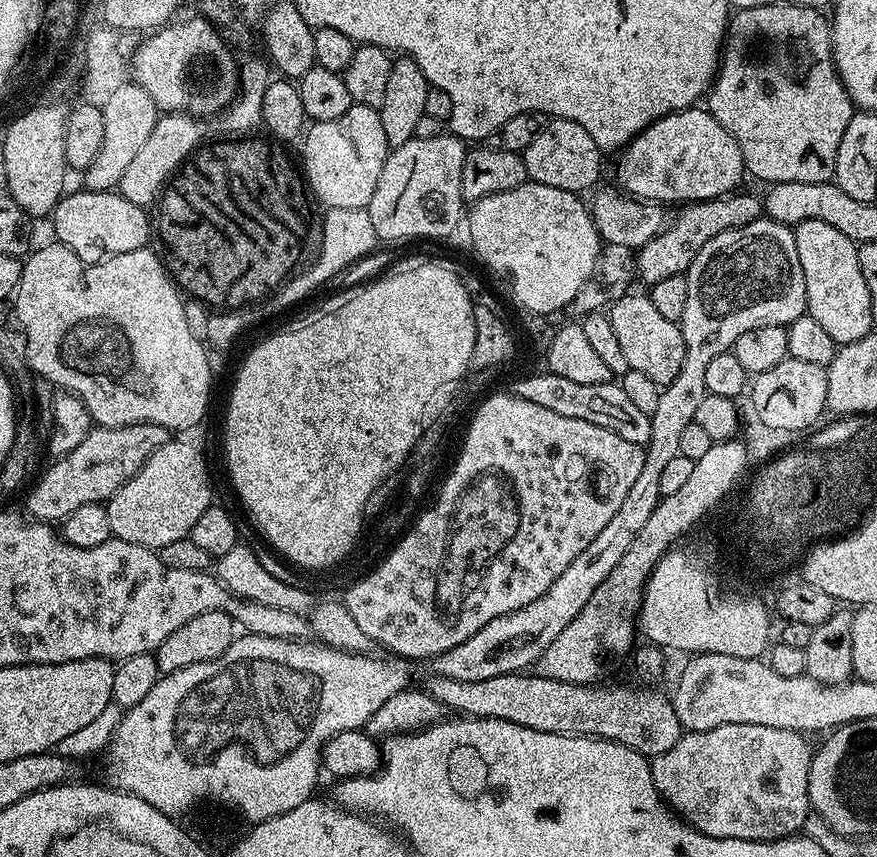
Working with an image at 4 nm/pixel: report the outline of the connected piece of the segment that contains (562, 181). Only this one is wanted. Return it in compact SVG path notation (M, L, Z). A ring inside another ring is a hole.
M559 118L549 119L538 134L538 138L534 138L530 146L526 146L522 155L528 180L533 184L554 186L554 190L584 194L587 188L595 189L601 183L599 182L601 150L594 142L594 138L590 138L590 134L586 134L582 126L578 126L578 122Z

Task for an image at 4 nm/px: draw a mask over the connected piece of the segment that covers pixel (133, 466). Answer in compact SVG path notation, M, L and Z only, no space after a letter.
M157 424L93 427L79 446L74 446L70 454L52 462L56 464L50 465L41 474L36 485L31 485L27 515L41 522L63 522L67 516L74 514L74 510L78 510L78 506L108 501L148 461L150 454L154 454L154 450L158 450L168 439L168 429Z

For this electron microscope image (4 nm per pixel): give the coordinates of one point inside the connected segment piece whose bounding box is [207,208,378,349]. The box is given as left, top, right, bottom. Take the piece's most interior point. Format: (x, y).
(348, 235)

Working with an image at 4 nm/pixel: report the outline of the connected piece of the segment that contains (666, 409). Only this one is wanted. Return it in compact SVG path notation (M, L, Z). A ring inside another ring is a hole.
M761 218L710 238L710 242L698 250L686 273L686 311L678 321L686 346L682 370L674 382L659 389L660 397L650 408L650 442L644 448L642 471L638 473L634 486L630 486L630 494L626 494L622 506L618 506L618 514L614 514L598 538L594 538L594 542L590 542L590 546L586 546L586 550L582 550L582 554L578 554L578 558L558 574L542 598L530 602L530 606L522 610L486 622L474 638L468 638L462 646L454 646L454 650L446 650L446 654L435 657L430 664L433 673L457 682L483 682L499 675L523 673L531 669L542 650L546 650L546 646L550 646L550 642L554 642L554 638L558 638L558 634L578 618L582 606L586 606L594 590L606 582L610 570L622 562L622 554L630 550L630 542L634 542L638 530L642 530L650 514L654 514L662 498L658 490L662 469L666 462L680 455L682 430L701 415L700 403L706 400L706 365L710 358L733 351L738 338L746 334L746 330L758 326L787 326L807 313L806 278L802 278L802 262L798 262L795 237L796 233L789 225Z

